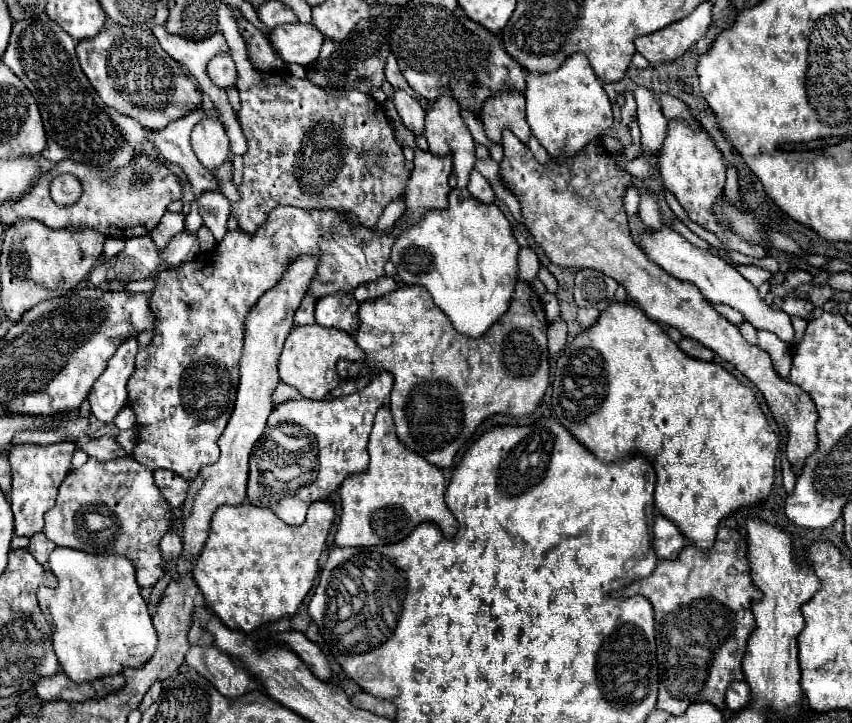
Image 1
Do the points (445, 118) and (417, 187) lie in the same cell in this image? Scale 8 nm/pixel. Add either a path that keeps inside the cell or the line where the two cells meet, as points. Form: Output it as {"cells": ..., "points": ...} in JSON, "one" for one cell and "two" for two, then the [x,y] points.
{"cells":"two","points":[[428,150],[431,153],[433,153],[433,155],[445,156],[451,154],[453,156],[453,170],[450,178],[450,186],[452,187],[452,189]]}

